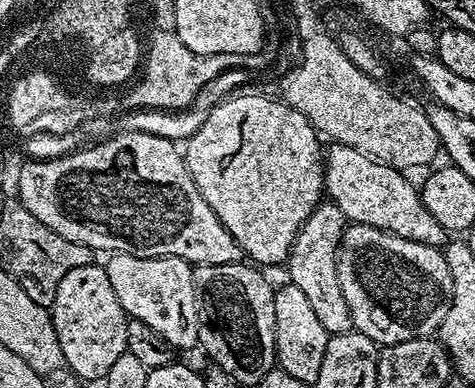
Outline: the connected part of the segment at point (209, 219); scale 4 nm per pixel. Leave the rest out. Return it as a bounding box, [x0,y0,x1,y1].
[17,133,242,265]

